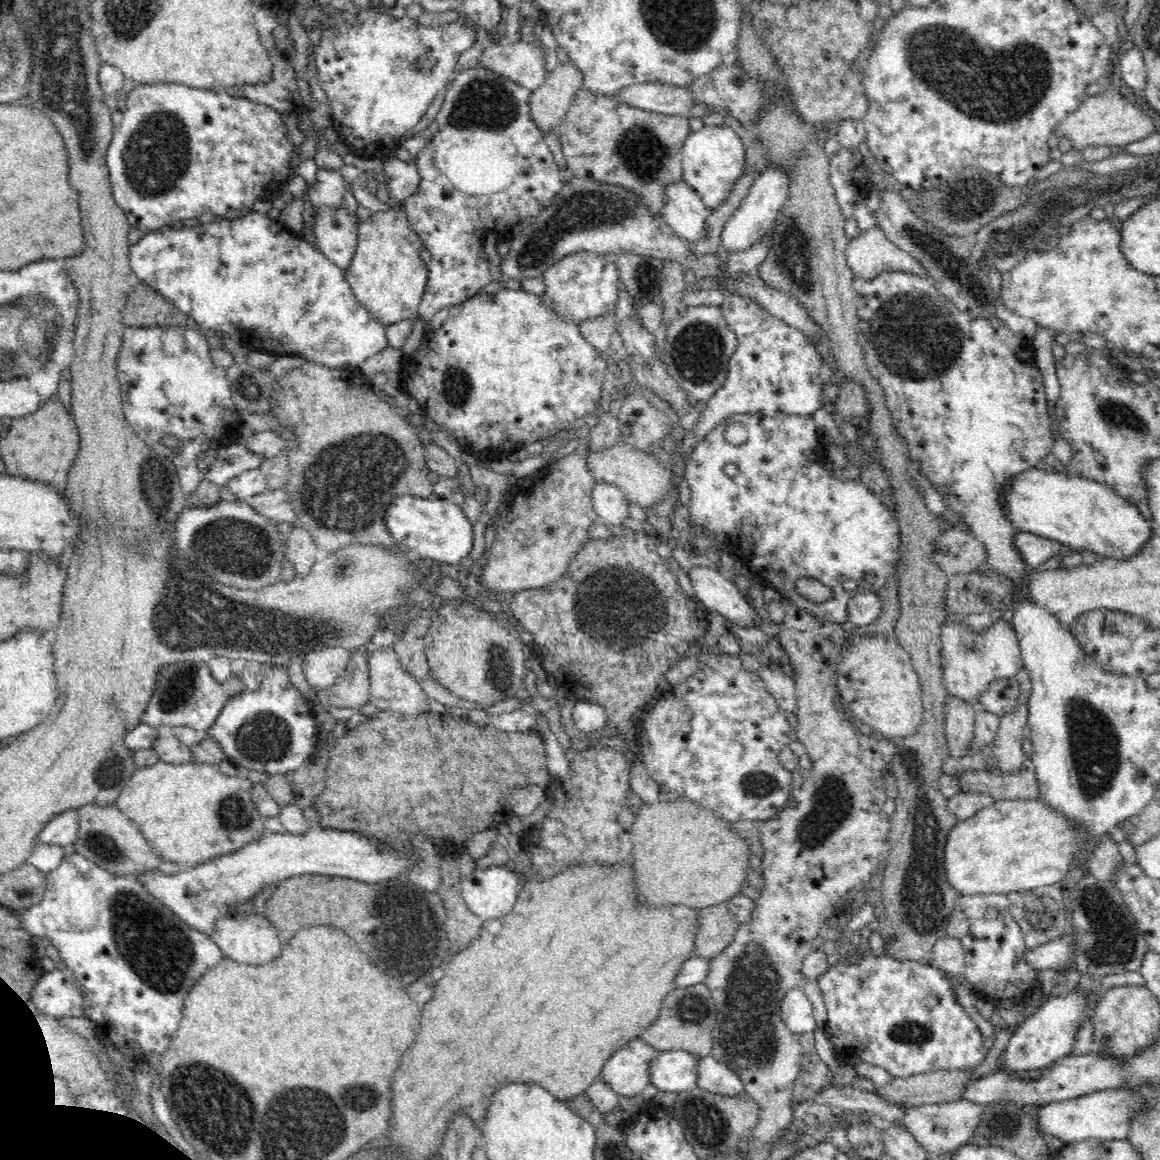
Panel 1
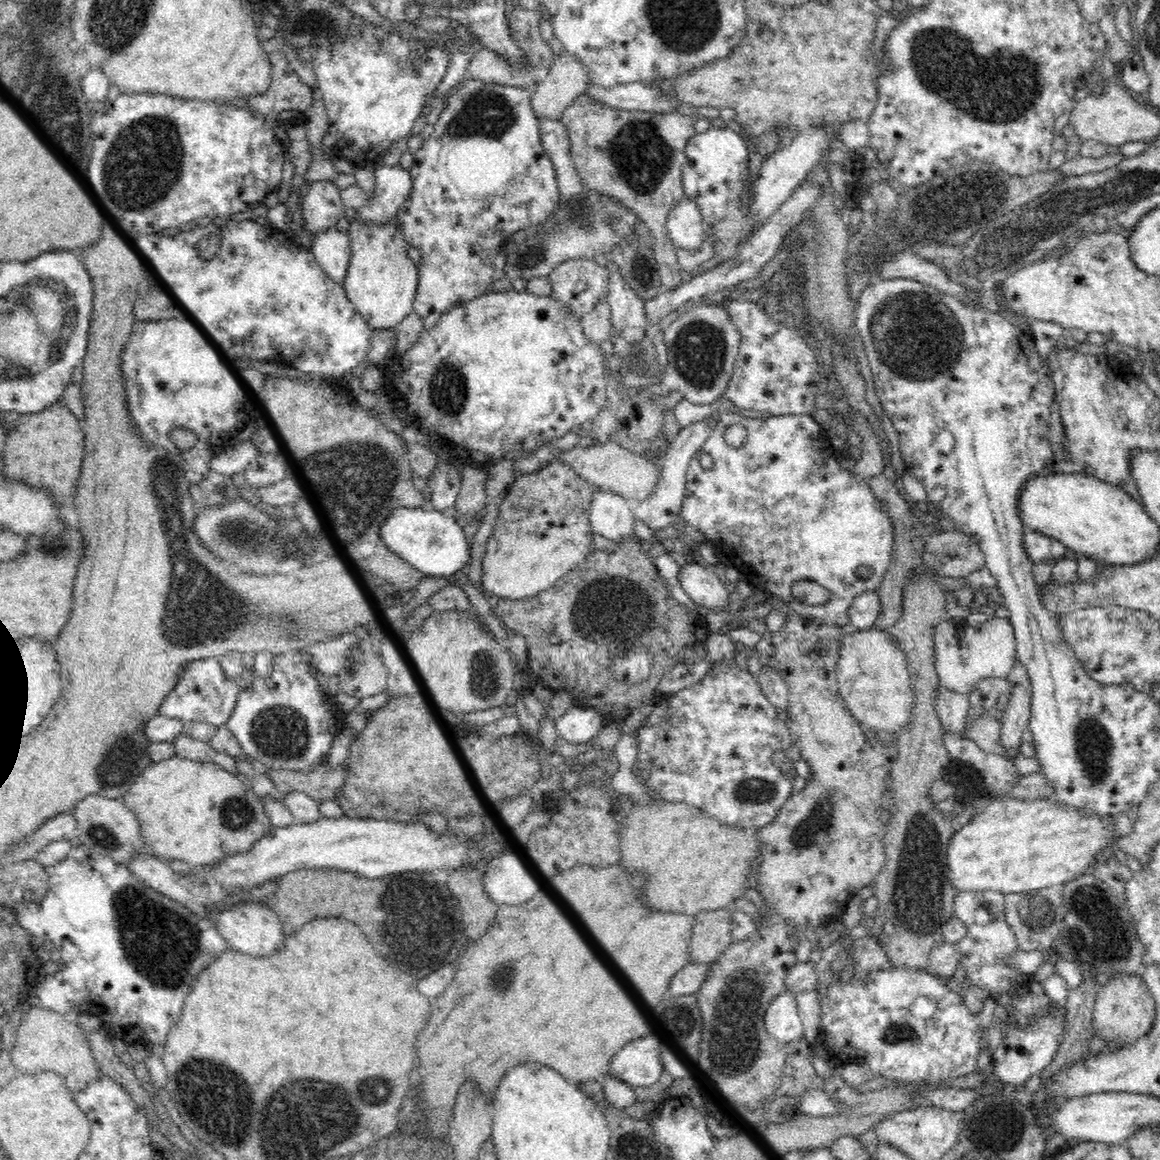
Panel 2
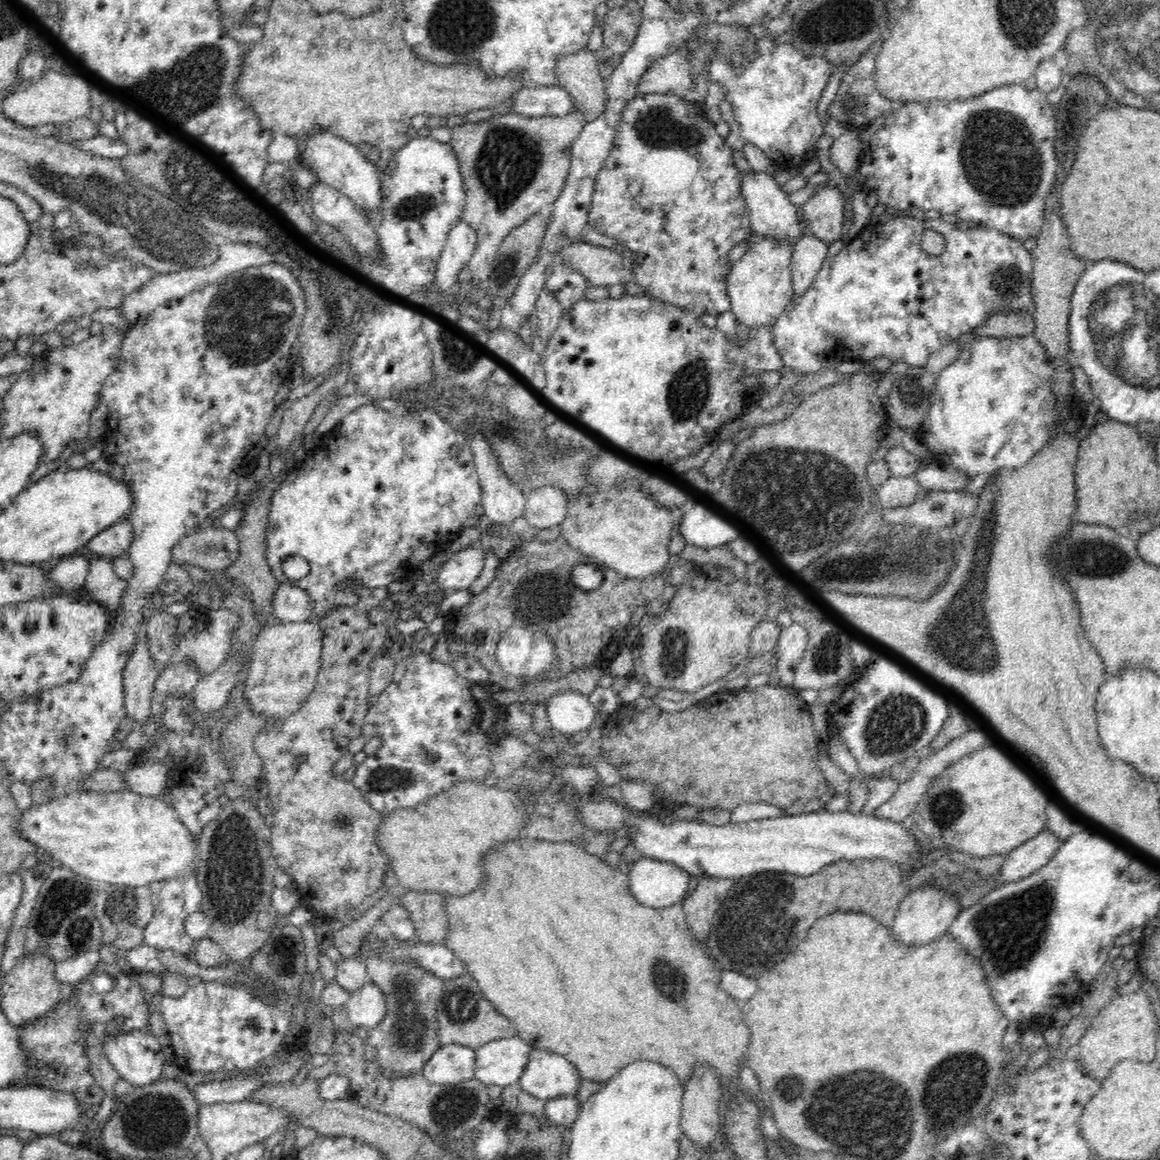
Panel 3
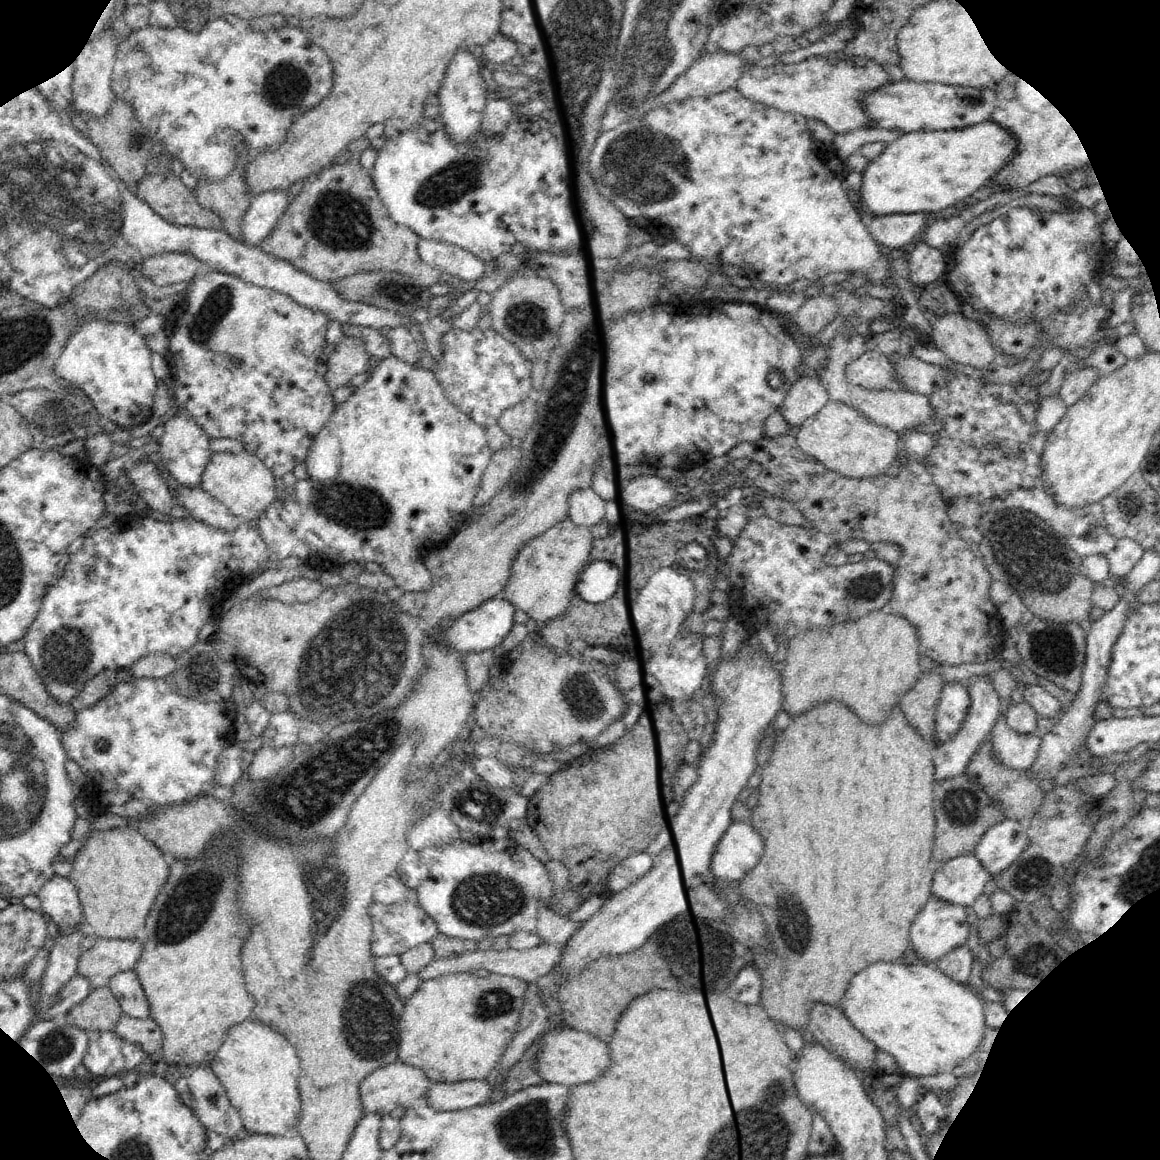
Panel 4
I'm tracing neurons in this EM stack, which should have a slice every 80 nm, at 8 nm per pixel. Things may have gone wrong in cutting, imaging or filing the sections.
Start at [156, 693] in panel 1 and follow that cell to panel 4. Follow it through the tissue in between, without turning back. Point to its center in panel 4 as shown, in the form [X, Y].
[398, 927]

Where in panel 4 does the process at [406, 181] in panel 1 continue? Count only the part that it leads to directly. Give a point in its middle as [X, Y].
[184, 446]

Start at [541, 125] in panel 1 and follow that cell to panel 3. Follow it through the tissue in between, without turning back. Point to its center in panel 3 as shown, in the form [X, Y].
[576, 73]

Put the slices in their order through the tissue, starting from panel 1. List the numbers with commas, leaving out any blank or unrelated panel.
1, 2, 3, 4

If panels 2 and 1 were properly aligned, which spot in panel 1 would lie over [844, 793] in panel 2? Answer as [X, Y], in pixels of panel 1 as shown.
[851, 788]

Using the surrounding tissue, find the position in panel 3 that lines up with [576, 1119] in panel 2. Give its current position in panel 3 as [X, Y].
[598, 1125]

